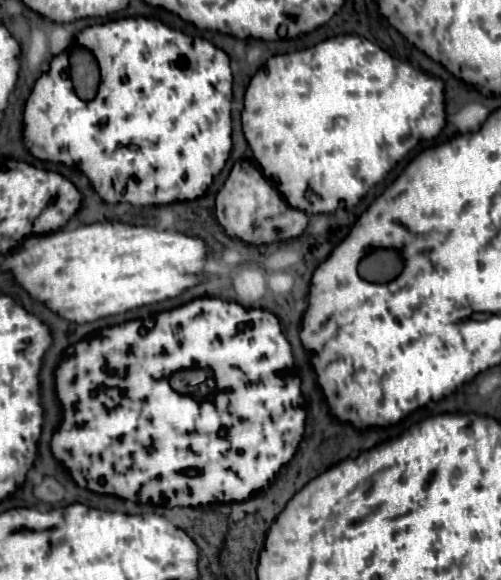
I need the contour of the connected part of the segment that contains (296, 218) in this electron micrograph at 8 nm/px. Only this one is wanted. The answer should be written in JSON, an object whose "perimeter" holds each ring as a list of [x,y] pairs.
{"perimeter":[[[254,159],[234,163],[224,187],[216,195],[216,217],[228,235],[258,245],[294,239],[308,225],[308,215],[300,209],[288,207],[286,199],[268,183]]]}

